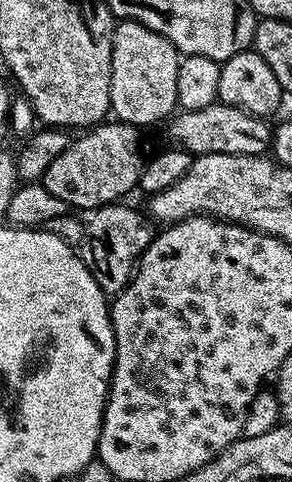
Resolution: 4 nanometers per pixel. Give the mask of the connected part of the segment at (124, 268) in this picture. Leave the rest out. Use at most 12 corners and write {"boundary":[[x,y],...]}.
{"boundary":[[100,206],[85,222],[85,258],[108,296],[131,283],[152,219]]}

